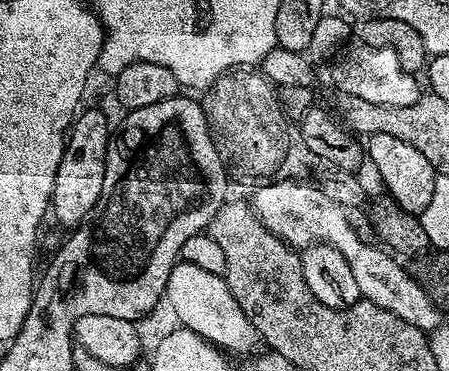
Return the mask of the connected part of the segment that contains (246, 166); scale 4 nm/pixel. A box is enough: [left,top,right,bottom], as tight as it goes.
[202,68,286,188]

